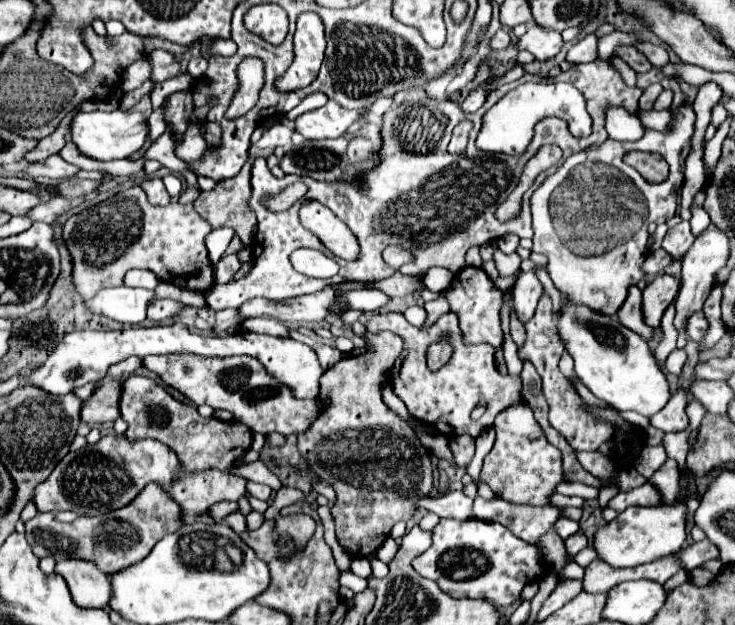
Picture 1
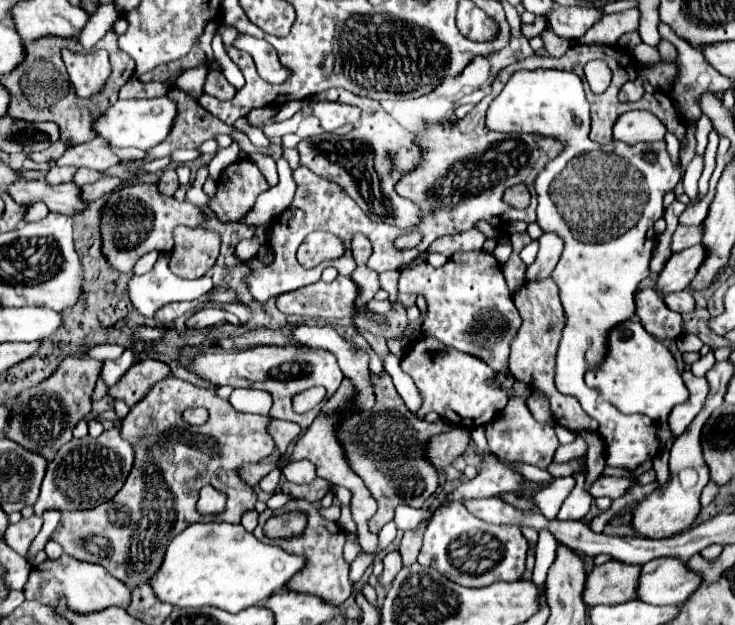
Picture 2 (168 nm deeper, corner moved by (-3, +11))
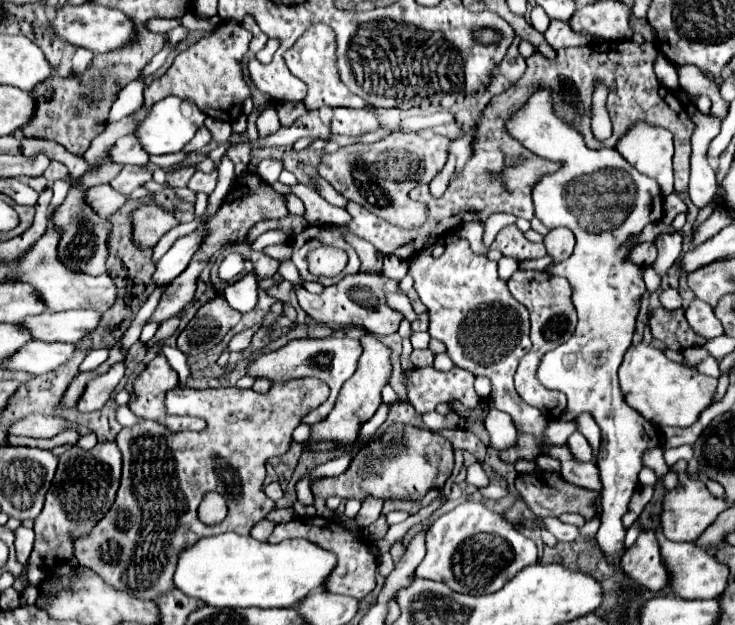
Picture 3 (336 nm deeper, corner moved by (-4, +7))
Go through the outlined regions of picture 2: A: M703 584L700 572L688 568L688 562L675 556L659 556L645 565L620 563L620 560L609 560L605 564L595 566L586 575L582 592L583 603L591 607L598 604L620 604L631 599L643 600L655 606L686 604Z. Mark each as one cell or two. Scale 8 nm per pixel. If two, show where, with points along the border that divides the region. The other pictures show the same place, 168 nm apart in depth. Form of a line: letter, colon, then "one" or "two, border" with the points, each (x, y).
A: two, border (642, 565), (637, 583), (638, 598)

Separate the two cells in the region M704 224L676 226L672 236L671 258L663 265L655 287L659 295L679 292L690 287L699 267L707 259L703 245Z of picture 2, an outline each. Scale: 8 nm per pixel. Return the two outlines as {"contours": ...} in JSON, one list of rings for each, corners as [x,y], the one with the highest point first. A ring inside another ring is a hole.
{"contours":[[[[704,224],[699,225],[681,225],[676,226],[672,236],[671,250],[679,252],[702,243],[704,236]]],[[[703,243],[679,252],[672,252],[671,258],[668,258],[657,276],[654,289],[659,295],[686,290],[695,279],[707,255]]]]}

